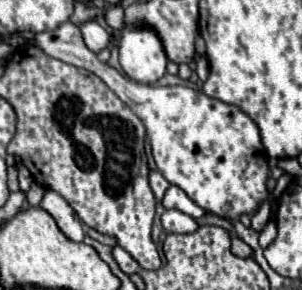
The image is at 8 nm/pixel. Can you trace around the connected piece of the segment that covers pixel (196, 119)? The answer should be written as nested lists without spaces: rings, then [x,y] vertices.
[[[64,22],[56,30],[36,34],[34,44],[48,56],[66,64],[86,68],[102,78],[122,102],[126,102],[144,122],[152,156],[158,170],[170,184],[182,188],[198,206],[220,218],[236,220],[240,214],[252,214],[266,200],[266,178],[270,174],[266,152],[262,148],[256,124],[236,106],[208,98],[204,92],[188,86],[150,88],[120,76],[112,66],[100,62],[82,40],[80,28]]]

